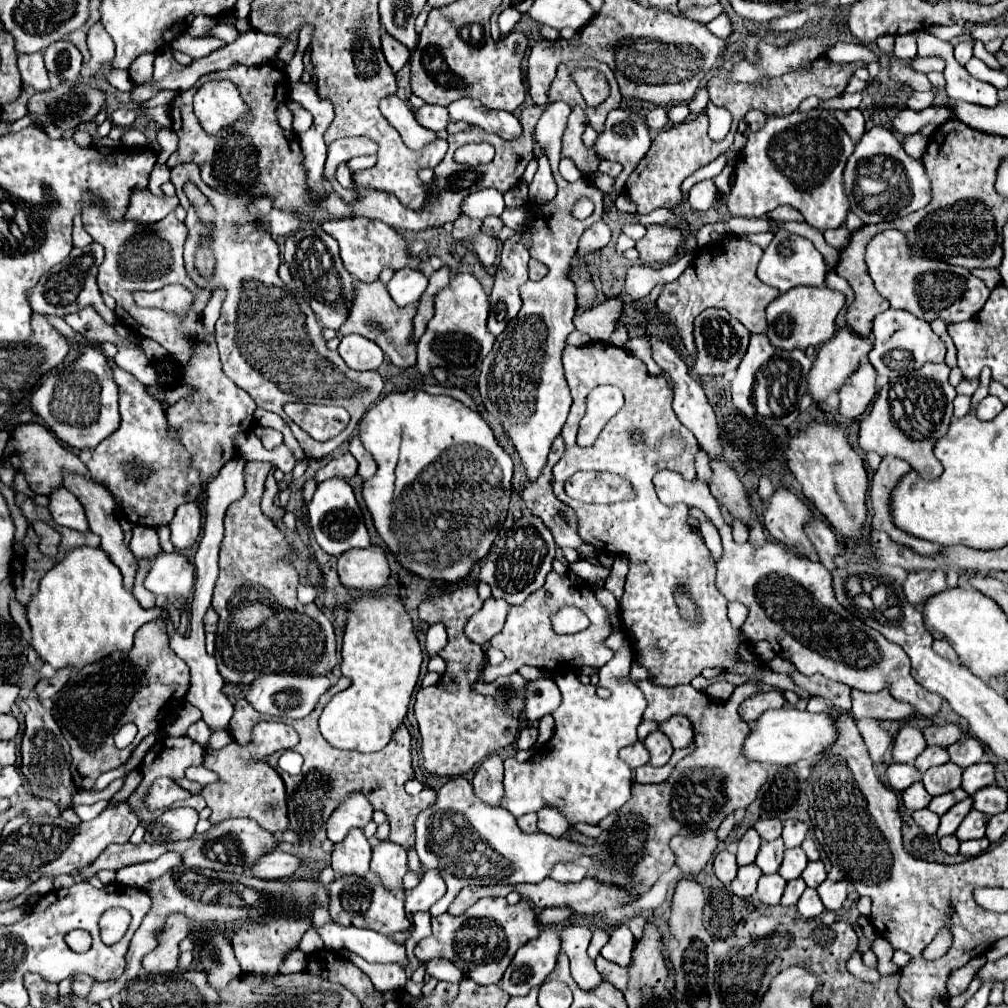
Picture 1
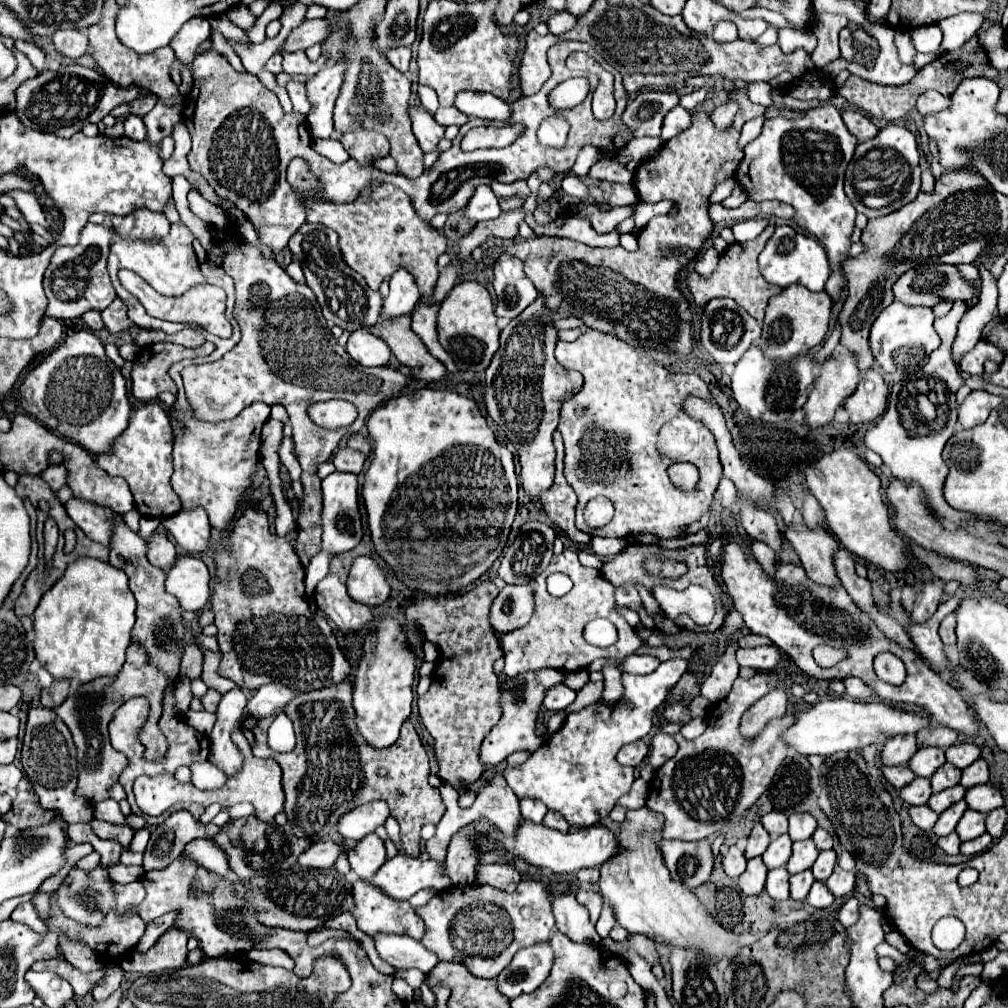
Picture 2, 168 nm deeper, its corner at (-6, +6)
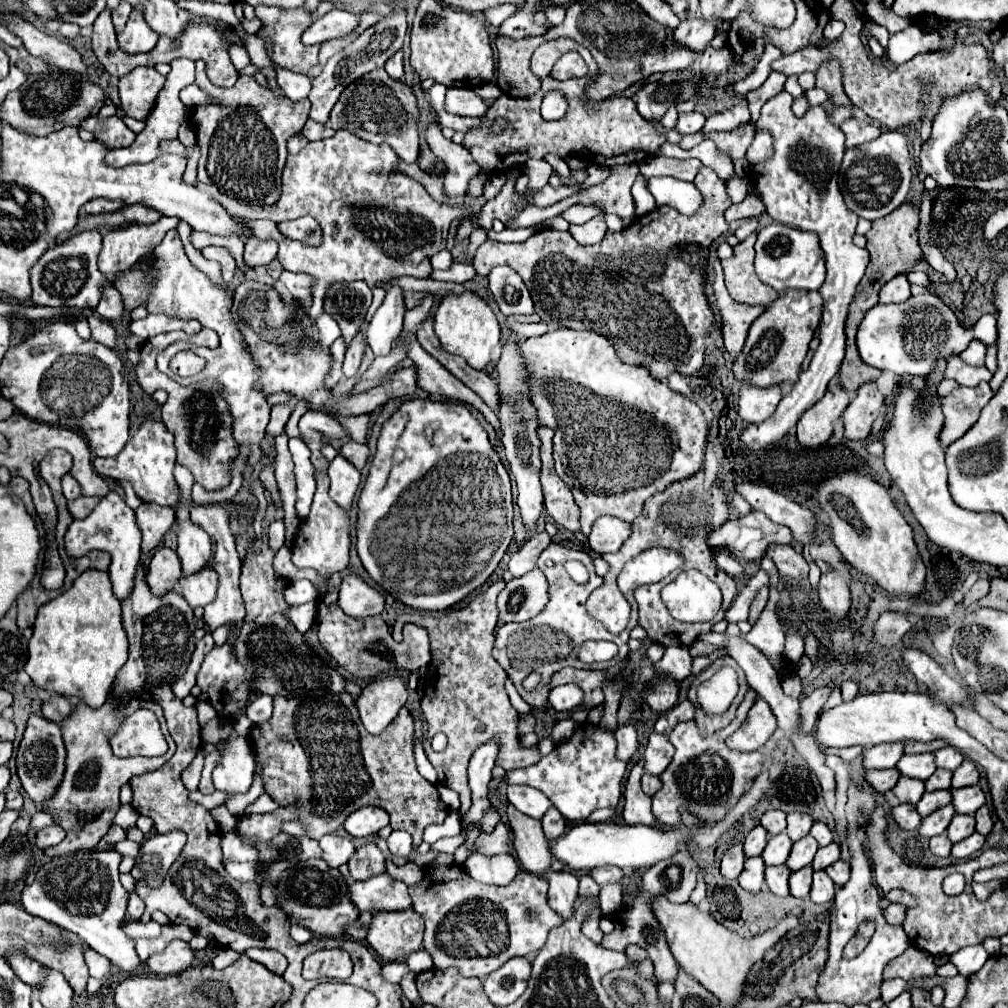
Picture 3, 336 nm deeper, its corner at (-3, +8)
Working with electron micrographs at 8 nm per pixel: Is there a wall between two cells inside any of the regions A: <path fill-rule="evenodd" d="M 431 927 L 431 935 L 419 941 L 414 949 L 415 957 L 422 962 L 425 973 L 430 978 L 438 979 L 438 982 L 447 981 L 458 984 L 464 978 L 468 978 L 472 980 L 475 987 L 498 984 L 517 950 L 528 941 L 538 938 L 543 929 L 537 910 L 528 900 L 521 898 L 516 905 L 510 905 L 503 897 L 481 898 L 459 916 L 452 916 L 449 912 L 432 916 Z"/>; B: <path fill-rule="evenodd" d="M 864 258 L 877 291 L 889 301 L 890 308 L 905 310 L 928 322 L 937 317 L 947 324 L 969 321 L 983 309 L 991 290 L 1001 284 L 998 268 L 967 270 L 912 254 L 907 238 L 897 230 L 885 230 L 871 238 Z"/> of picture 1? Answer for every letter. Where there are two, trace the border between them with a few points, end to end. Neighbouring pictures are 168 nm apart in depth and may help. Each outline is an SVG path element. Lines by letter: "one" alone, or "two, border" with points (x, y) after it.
A: two, border (422, 962), (435, 957), (446, 958), (455, 964), (466, 977)
B: two, border (968, 272), (976, 276), (990, 290)

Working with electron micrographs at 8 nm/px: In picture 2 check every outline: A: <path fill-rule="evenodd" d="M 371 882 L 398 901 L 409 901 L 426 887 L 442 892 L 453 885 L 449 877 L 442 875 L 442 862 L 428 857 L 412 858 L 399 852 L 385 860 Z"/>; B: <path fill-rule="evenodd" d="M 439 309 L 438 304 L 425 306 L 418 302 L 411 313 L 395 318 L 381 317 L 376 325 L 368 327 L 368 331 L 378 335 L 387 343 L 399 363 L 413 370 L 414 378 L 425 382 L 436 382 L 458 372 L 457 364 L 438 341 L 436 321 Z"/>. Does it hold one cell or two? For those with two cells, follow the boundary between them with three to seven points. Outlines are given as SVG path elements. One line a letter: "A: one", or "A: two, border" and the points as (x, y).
A: one
B: two, border (411, 312), (410, 327), (412, 331), (449, 374)

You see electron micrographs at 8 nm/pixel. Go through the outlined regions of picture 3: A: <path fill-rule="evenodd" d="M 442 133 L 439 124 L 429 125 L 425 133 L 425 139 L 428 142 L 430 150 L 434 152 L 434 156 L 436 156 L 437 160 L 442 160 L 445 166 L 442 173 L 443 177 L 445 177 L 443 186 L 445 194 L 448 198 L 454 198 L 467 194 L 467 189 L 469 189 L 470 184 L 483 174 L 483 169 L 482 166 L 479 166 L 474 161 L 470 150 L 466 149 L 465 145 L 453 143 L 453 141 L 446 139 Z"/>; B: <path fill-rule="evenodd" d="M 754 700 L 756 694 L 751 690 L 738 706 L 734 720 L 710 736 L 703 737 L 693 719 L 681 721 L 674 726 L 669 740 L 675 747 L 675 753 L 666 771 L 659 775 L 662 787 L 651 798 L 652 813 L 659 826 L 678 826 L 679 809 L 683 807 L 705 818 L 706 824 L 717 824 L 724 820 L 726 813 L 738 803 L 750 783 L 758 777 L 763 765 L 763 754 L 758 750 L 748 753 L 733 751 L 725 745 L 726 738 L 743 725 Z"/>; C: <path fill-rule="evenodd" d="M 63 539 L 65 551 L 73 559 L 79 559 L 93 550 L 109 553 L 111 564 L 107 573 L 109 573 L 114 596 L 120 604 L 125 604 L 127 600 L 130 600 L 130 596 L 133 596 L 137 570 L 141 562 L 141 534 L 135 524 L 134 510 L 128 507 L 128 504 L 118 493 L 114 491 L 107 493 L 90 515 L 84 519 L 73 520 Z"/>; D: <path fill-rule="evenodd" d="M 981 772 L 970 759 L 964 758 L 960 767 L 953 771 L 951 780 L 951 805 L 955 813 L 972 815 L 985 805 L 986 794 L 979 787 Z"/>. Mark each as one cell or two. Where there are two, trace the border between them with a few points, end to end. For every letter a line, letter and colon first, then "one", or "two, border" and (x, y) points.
A: one
B: one
C: one
D: two, border (978, 785), (973, 784), (951, 788)

